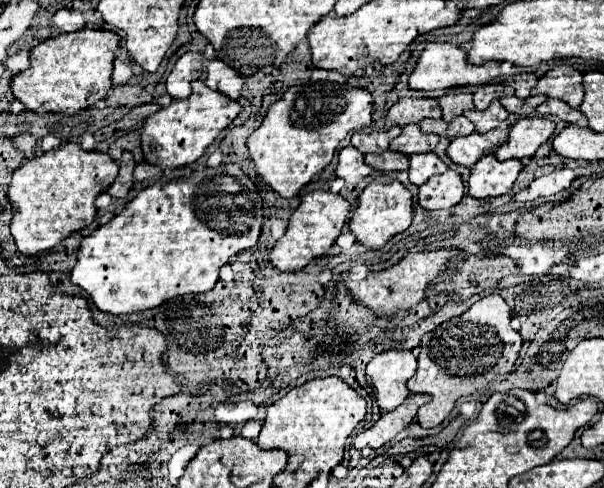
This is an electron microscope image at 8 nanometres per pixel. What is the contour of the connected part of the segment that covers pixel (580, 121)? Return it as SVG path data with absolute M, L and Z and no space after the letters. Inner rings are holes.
M549 98L547 102L543 102L539 108L537 108L539 114L547 114L547 116L557 116L559 120L565 120L569 124L577 124L581 128L587 126L587 118L579 112L579 110L573 110L569 104L561 102L561 100L553 100Z

